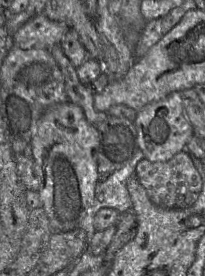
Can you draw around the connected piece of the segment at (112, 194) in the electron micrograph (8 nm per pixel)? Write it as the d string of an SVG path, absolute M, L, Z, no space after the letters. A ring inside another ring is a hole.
M138 149L124 167L113 172L106 180L97 182L93 204L79 224L79 228L87 234L87 245L96 231L94 217L99 209L114 208L120 214L131 209L132 201L127 189L127 180L135 174L136 165L143 158L144 153Z

